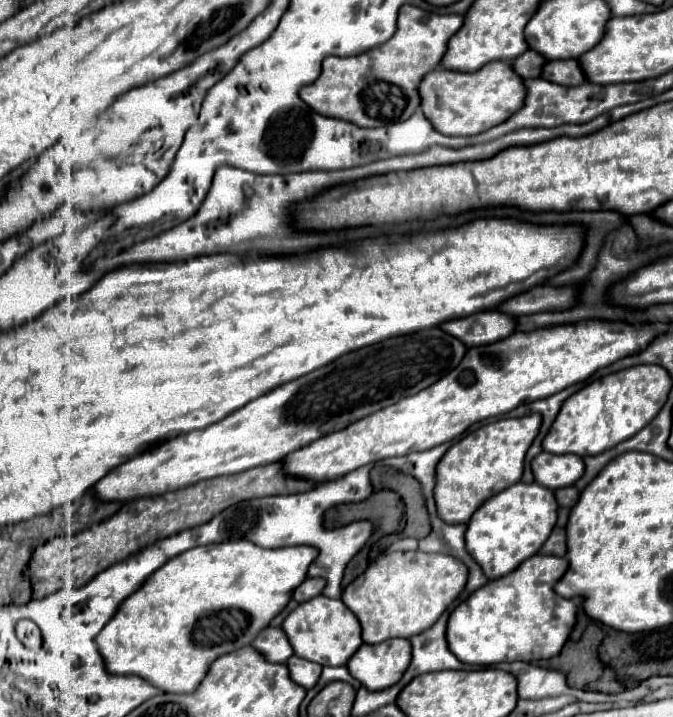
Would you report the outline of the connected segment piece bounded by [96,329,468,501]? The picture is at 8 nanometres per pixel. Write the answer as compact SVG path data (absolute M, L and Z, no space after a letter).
M424 329L358 349L298 381L272 389L250 401L250 405L230 413L230 417L224 417L198 433L186 433L186 437L164 441L158 447L132 457L96 483L96 495L102 501L152 497L194 485L202 479L234 475L252 467L282 461L292 451L310 445L322 435L340 431L370 413L430 387L458 367L466 349L468 347L462 341L442 329Z

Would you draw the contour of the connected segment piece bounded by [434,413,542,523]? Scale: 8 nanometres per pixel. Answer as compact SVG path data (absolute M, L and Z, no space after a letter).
M538 413L520 419L500 419L468 433L454 443L438 463L434 499L440 519L446 523L468 523L474 511L496 493L520 481L524 471L526 451L532 445L542 425Z

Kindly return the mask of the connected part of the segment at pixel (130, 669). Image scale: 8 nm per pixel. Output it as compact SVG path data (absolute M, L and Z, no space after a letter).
M226 541L226 543L214 543L214 545L206 545L206 547L194 547L190 551L184 551L180 553L180 557L174 557L170 559L166 565L162 565L158 571L154 571L146 581L144 585L132 593L126 601L122 601L122 605L118 607L116 615L108 621L108 625L98 633L96 637L96 645L106 661L106 669L110 673L116 673L116 675L138 675L138 677L144 677L150 685L158 687L160 691L168 691L168 693L192 693L200 683L202 679L206 677L210 665L226 655L226 653L232 653L232 651L238 651L242 647L248 647L256 635L288 605L294 589L306 579L306 573L308 573L308 567L310 563L316 559L318 555L318 549L314 547L308 547L308 545L298 545L298 547L282 547L282 549L262 549L250 541Z

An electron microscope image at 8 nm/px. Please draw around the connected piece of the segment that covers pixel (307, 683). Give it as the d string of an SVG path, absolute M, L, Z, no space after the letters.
M292 655L286 665L288 665L288 669L290 669L292 679L294 679L298 685L302 685L304 689L312 689L312 687L318 683L320 673L322 673L322 667L320 667L318 663L310 663L310 661L300 659L300 657L296 657L296 655Z

